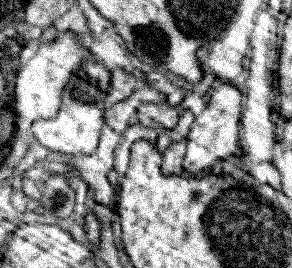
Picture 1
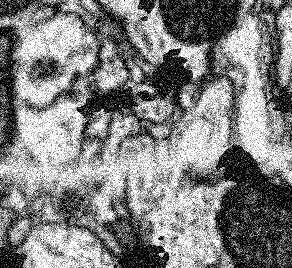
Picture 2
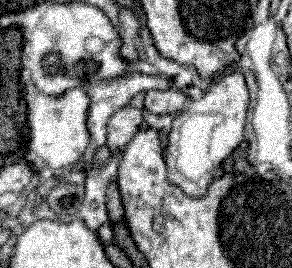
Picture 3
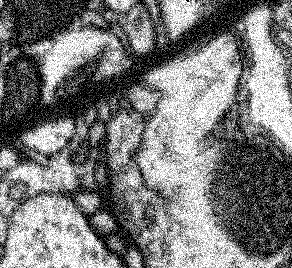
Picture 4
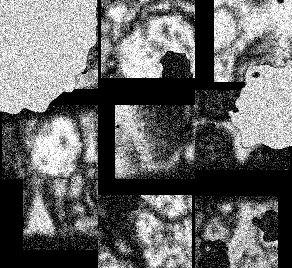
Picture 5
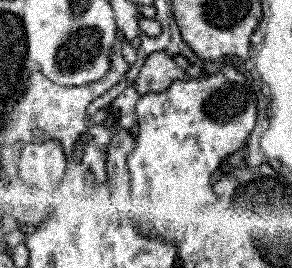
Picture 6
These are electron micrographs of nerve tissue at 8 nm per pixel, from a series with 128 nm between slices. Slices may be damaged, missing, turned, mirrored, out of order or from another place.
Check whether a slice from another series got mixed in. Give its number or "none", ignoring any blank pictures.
none

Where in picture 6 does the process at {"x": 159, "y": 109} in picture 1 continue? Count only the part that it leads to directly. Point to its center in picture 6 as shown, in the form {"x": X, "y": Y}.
{"x": 159, "y": 71}

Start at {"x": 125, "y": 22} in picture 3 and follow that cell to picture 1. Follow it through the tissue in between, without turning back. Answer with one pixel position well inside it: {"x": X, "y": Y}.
{"x": 123, "y": 84}

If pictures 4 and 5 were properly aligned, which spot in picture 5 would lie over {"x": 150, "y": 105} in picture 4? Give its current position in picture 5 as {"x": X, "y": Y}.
{"x": 239, "y": 209}

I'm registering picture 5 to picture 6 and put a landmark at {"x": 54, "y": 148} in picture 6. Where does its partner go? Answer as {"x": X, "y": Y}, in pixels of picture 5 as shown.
{"x": 65, "y": 146}

